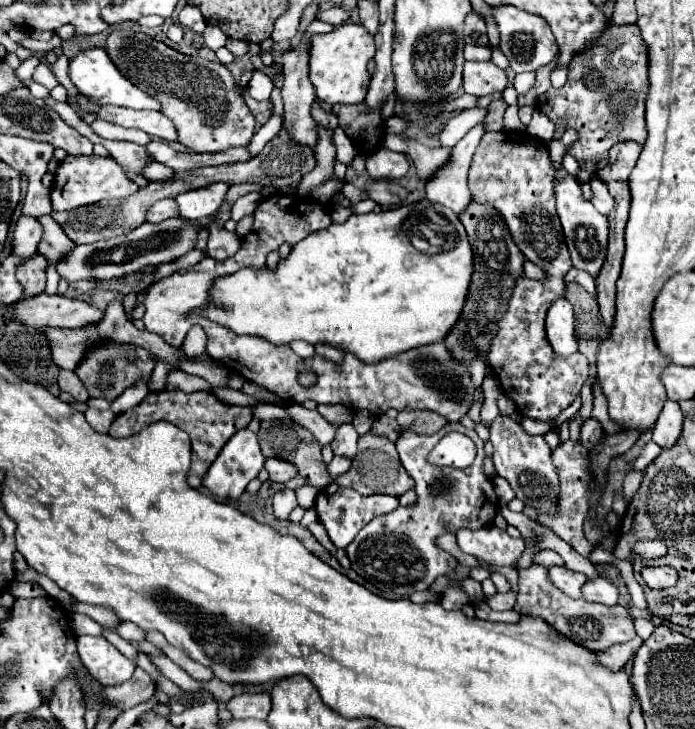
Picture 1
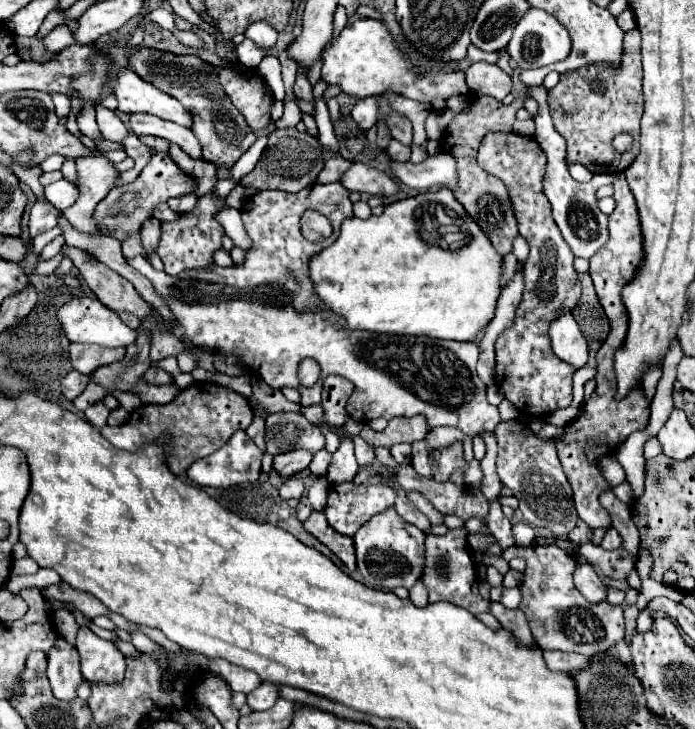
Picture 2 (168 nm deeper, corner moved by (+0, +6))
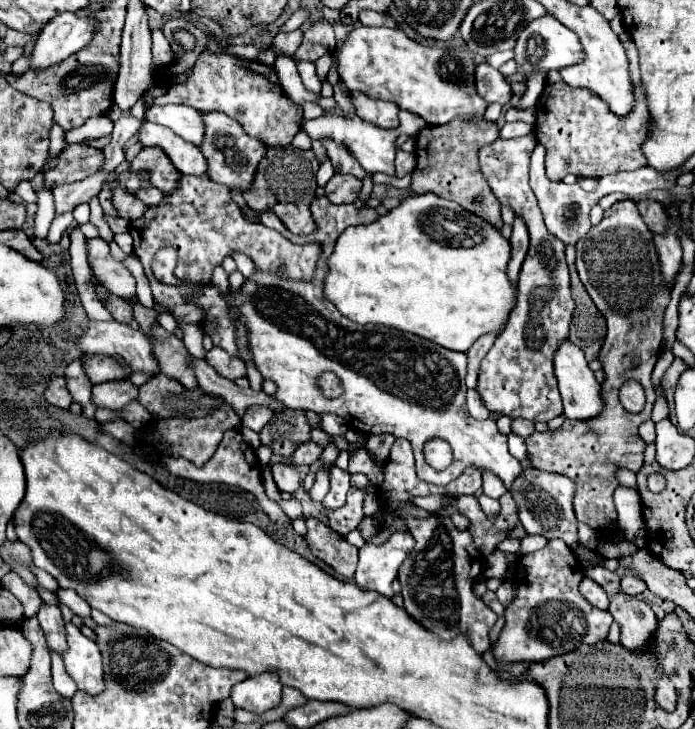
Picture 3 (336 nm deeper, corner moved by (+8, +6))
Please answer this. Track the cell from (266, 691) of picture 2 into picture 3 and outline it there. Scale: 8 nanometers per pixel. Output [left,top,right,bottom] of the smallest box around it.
[231,673,281,713]

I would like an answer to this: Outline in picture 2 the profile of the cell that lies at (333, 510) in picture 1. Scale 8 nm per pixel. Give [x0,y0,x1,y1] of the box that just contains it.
[325,483,395,537]

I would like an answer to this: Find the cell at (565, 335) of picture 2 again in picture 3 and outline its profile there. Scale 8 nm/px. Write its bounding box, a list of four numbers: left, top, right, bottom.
[555,339,601,419]

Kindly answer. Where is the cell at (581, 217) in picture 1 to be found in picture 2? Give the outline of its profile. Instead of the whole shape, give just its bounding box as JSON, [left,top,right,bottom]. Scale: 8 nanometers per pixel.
[529,85,615,259]

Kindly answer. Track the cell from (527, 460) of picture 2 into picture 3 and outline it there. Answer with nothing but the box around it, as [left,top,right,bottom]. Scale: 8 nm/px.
[509,467,577,549]

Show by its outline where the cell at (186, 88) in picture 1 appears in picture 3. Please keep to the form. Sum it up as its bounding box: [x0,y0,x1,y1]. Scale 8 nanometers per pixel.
[199,111,265,191]

